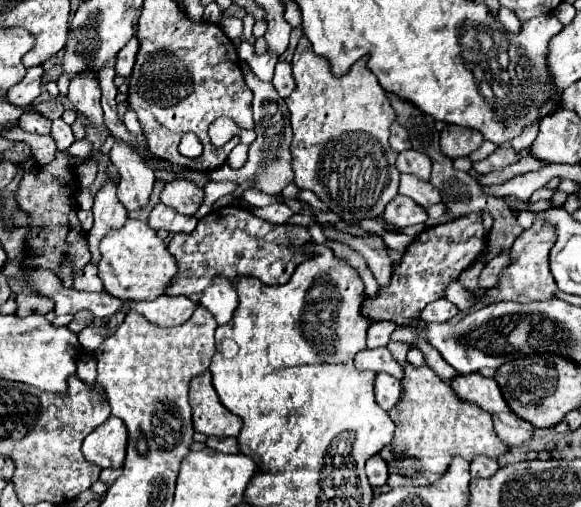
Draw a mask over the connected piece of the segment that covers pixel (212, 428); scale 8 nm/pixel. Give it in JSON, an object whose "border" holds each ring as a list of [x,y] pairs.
{"border":[[[209,370],[191,380],[189,402],[193,408],[193,426],[197,432],[205,436],[217,436],[217,438],[237,436],[241,432],[243,428],[241,418],[237,418],[221,404],[211,384]]]}

